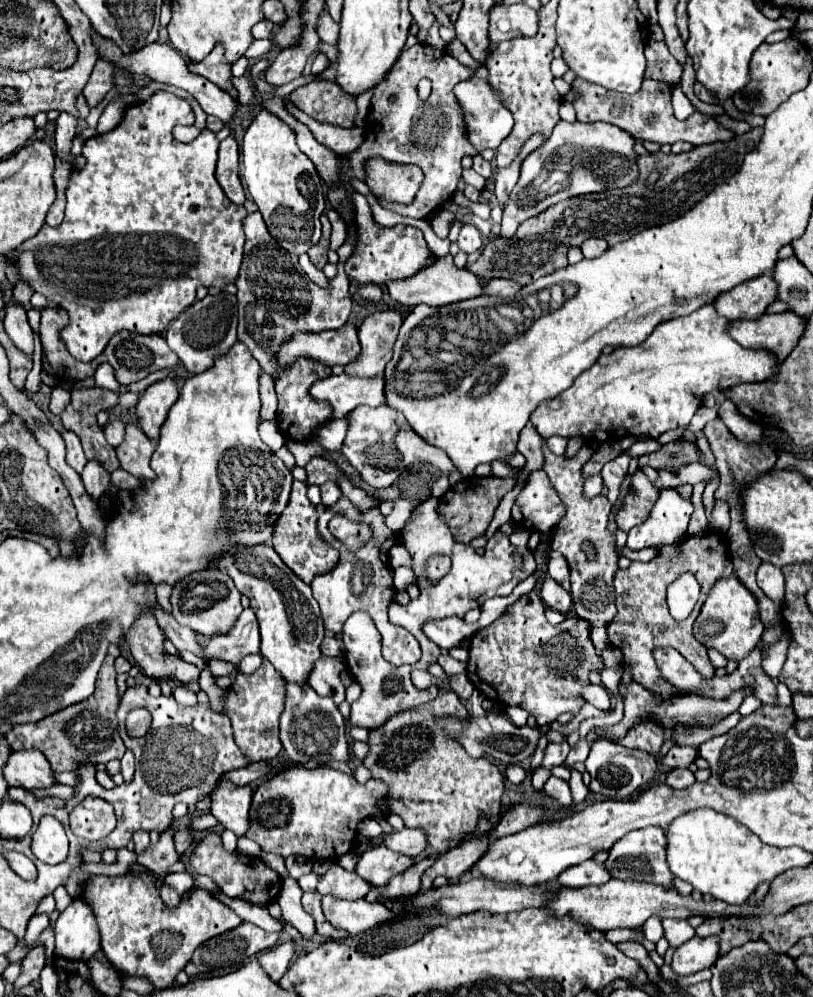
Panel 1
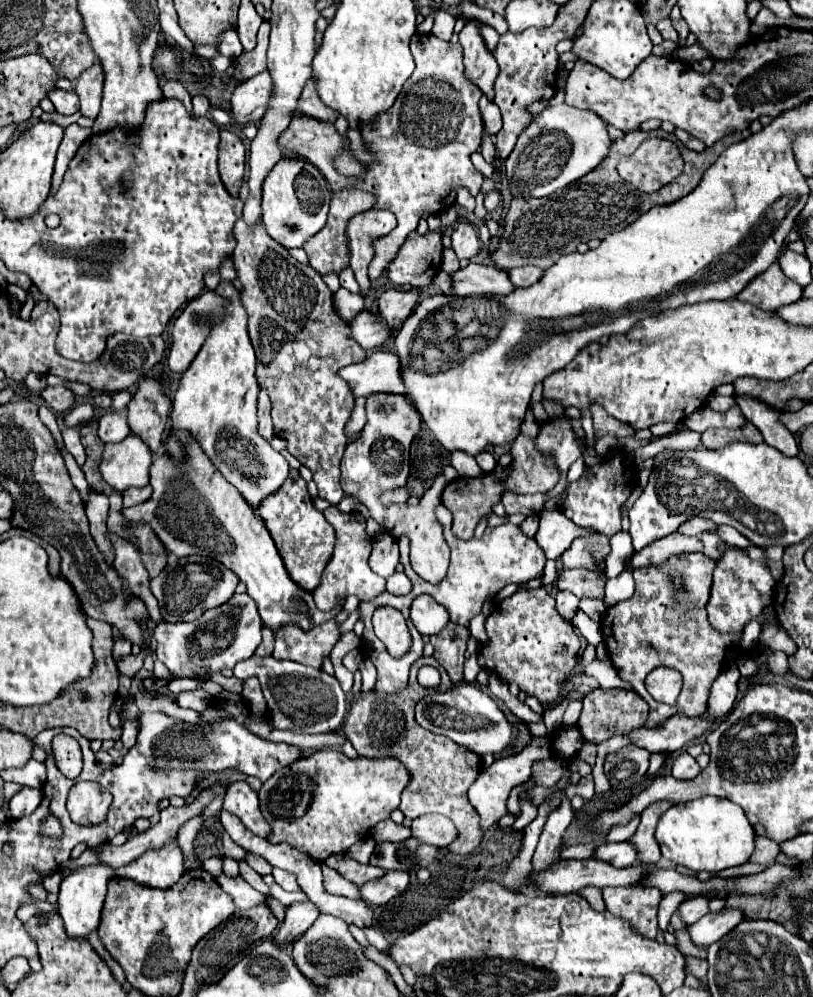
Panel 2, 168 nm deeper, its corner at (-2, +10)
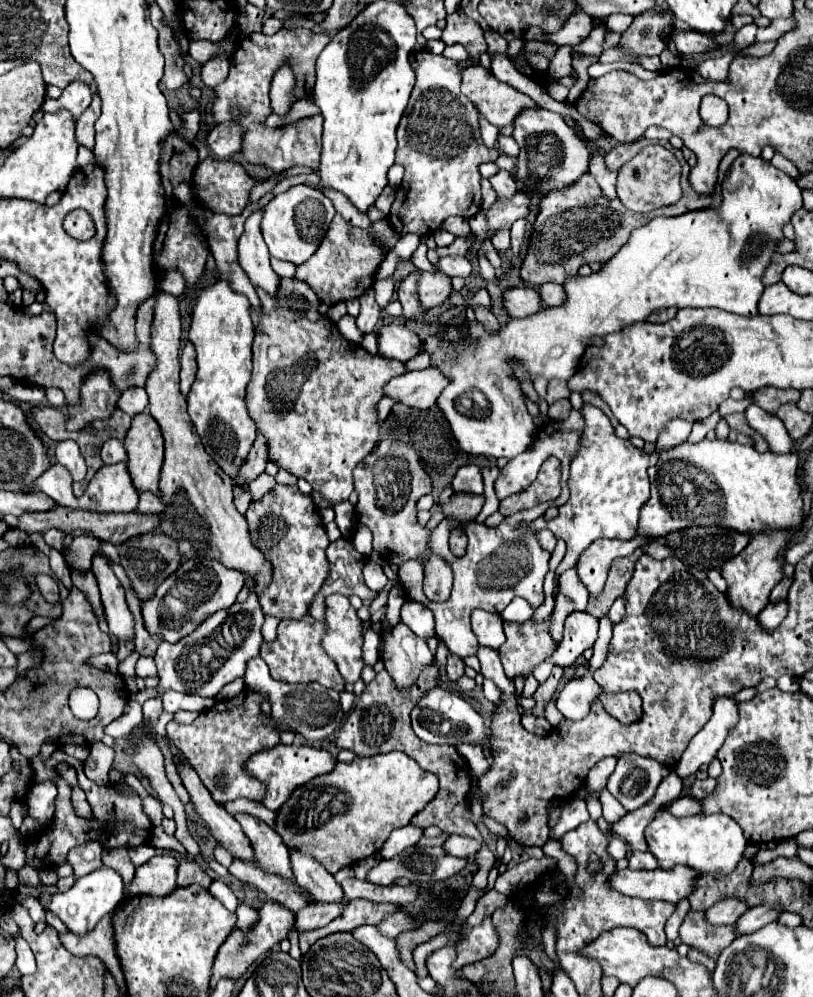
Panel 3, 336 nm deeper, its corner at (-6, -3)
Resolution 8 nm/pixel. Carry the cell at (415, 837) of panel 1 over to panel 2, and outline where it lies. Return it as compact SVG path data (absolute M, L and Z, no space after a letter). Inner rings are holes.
M420 815L412 821L412 837L436 847L448 847L456 839L456 827L444 815Z

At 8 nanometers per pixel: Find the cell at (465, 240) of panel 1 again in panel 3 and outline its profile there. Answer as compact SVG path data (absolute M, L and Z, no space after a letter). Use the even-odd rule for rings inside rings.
M442 256L436 264L436 270L446 274L446 276L462 276L468 278L472 272L472 264L468 262L466 256Z

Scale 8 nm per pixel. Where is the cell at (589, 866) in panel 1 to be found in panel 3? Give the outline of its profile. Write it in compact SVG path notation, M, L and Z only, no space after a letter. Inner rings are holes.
M634 852L630 856L630 870L656 870L658 862L650 852Z

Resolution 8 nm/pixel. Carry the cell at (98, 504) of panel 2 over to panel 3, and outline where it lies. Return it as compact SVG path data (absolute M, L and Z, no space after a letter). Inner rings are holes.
M94 556L94 574L98 578L100 598L102 598L104 616L106 616L110 634L118 642L132 642L134 640L134 616L128 610L124 588L116 580L104 556Z

